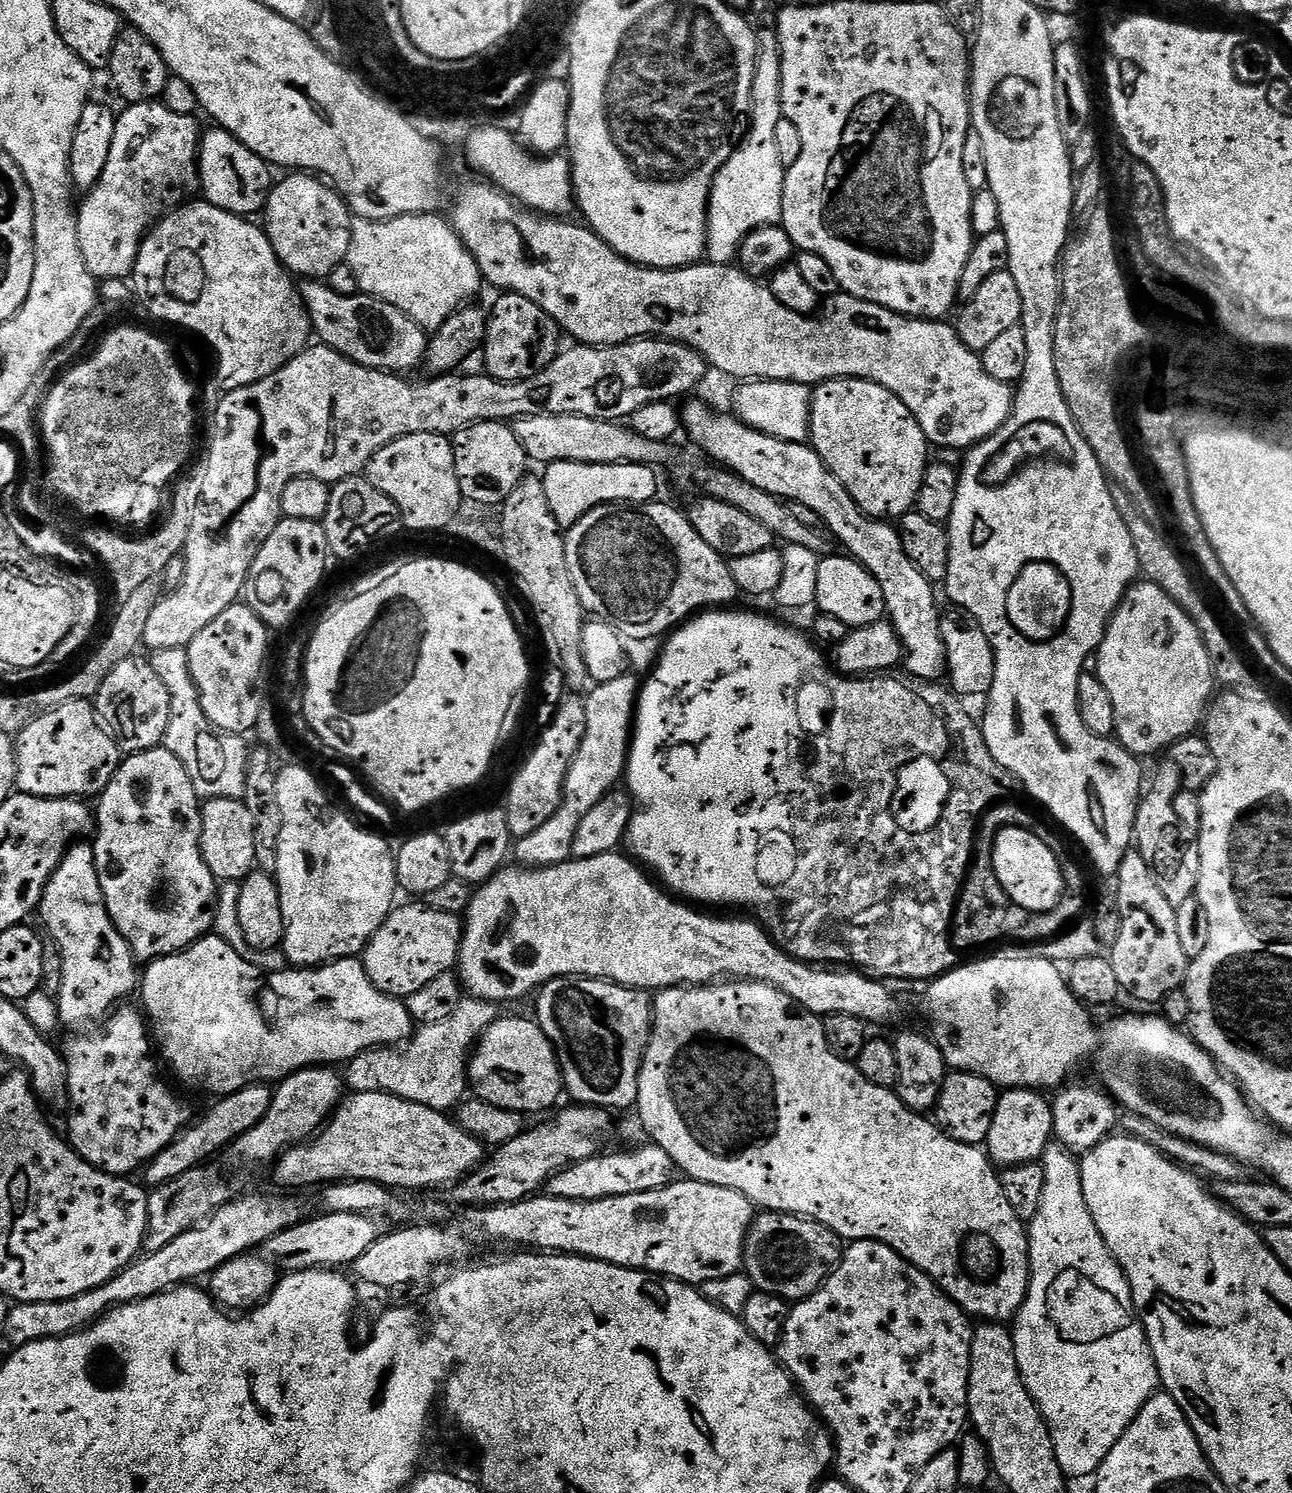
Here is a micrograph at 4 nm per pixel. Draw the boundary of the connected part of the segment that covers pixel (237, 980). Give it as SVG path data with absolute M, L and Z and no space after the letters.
M217 934L203 936L201 940L190 945L182 952L175 952L172 956L162 956L153 960L143 969L142 979L138 985L138 995L144 999L143 1011L146 1013L147 1023L154 1033L154 1040L157 1045L164 1047L164 1056L172 1067L172 1072L184 1084L192 1088L205 1088L213 1092L213 1097L223 1098L232 1092L247 1088L250 1084L268 1084L285 1080L287 1076L293 1076L301 1072L303 1068L313 1066L340 1066L349 1060L353 1060L360 1052L371 1048L382 1048L385 1046L400 1046L412 1039L414 1021L408 1013L407 1003L403 999L388 996L370 978L364 969L363 959L353 958L350 960L335 960L332 964L322 964L318 968L289 967L289 972L272 972L264 977L260 968L255 968L248 960L243 960L222 937Z

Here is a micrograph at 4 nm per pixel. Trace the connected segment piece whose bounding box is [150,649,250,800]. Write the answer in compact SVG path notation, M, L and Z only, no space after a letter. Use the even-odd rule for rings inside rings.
M185 649L155 652L150 659L154 672L170 694L171 712L184 712L184 716L171 716L164 746L177 757L180 755L180 744L192 742L190 750L194 750L200 756L200 776L194 776L191 781L194 782L194 790L202 800L218 797L241 799L245 792L245 770L248 768L250 751L249 745L246 746L245 742L247 739L232 734L224 737L210 729L208 721L204 719L204 713L200 711L200 692L194 686L193 678L189 674L188 653ZM180 724L188 724L188 728L180 728ZM180 732L194 732L194 734L180 736ZM224 740L226 740L225 748Z

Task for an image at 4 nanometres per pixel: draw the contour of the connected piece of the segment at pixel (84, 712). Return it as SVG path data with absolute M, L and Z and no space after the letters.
M71 700L30 721L14 740L16 788L48 800L99 797L120 768L122 753L104 731L96 709L89 701Z

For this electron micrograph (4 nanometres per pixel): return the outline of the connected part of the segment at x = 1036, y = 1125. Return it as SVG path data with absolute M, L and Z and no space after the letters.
M1009 1088L1000 1092L1000 1101L994 1114L994 1122L990 1122L990 1134L986 1141L988 1159L993 1165L1001 1169L1019 1166L1022 1164L1035 1164L1043 1157L1048 1149L1052 1134L1052 1105L1049 1097L1031 1088Z

